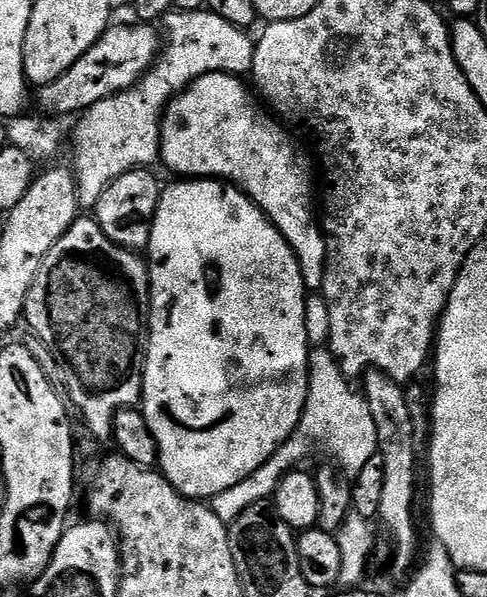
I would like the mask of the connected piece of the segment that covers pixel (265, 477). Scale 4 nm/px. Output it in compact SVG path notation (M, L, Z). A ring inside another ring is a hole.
M329 349L311 350L310 388L301 423L294 434L278 448L277 453L264 465L260 465L260 469L256 469L256 473L244 477L244 481L232 485L232 489L224 489L224 493L214 496L212 506L220 521L232 524L244 513L244 509L267 502L280 485L283 475L305 464L302 462L306 459L306 439L314 447L327 447L338 458L335 460L342 471L352 479L360 473L368 458L366 435L374 447L378 445L379 437L373 430L368 435L368 425L372 424L371 410L366 407L365 394L361 390L354 391L350 383L353 382L340 369Z

